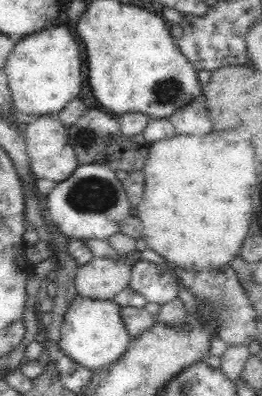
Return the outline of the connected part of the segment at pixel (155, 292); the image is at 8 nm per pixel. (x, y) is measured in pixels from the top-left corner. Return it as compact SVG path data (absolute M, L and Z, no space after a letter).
M142 259L130 267L129 287L138 295L144 296L147 303L159 303L163 306L179 297L177 277L169 269Z

